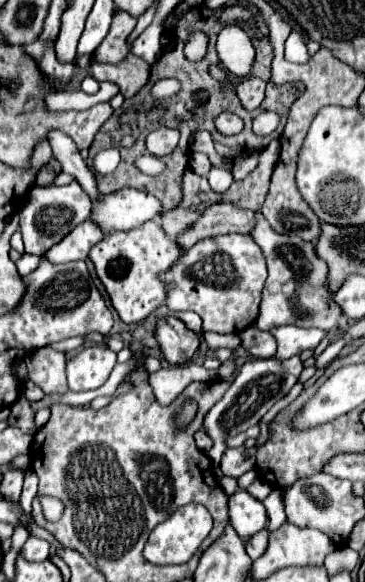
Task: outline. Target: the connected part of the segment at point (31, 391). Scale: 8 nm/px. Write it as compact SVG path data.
M28 380L28 382L24 384L24 388L22 388L22 396L24 396L24 398L28 398L30 402L34 402L34 400L40 400L40 398L44 396L44 392L42 392L42 388L40 388L40 386L36 386L34 382L30 382L30 380Z

